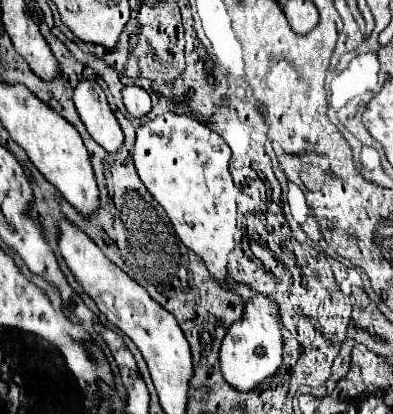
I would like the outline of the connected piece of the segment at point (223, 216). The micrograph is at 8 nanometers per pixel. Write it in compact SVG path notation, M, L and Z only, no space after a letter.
M168 112L154 118L152 122L142 124L136 130L136 146L132 154L142 184L168 214L174 232L178 234L182 244L204 260L208 272L218 282L224 282L226 278L226 264L230 250L234 248L234 232L236 232L236 188L228 170L230 156L232 152L228 144L208 126L200 124L198 120L192 120L190 116L176 116Z

